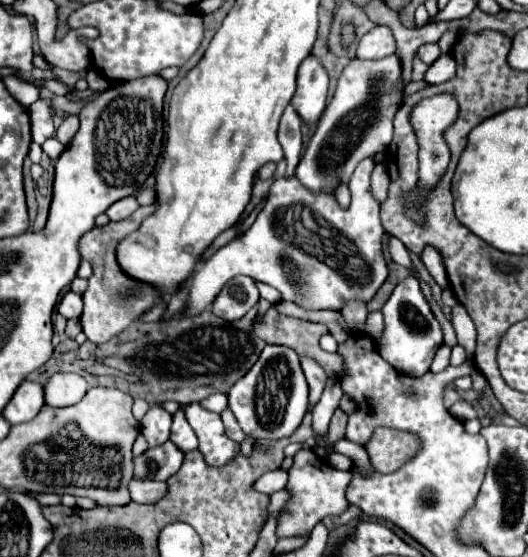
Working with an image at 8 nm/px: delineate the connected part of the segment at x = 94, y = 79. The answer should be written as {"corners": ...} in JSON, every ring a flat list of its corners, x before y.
{"corners":[[88,71,86,73,86,81,88,81,88,87,92,89,92,91,106,91,108,89,108,79,104,79,104,75,100,75,98,71]]}

